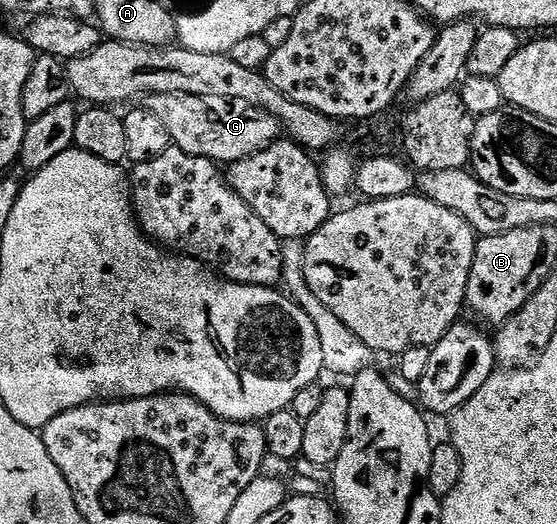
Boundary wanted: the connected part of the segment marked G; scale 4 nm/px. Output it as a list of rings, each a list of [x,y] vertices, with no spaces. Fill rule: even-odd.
[[[185,92],[148,94],[142,99],[142,109],[153,112],[165,124],[171,145],[178,150],[201,156],[216,164],[245,160],[269,144],[280,141],[281,127],[268,110],[258,110],[245,100],[229,100],[225,96],[185,96]]]

